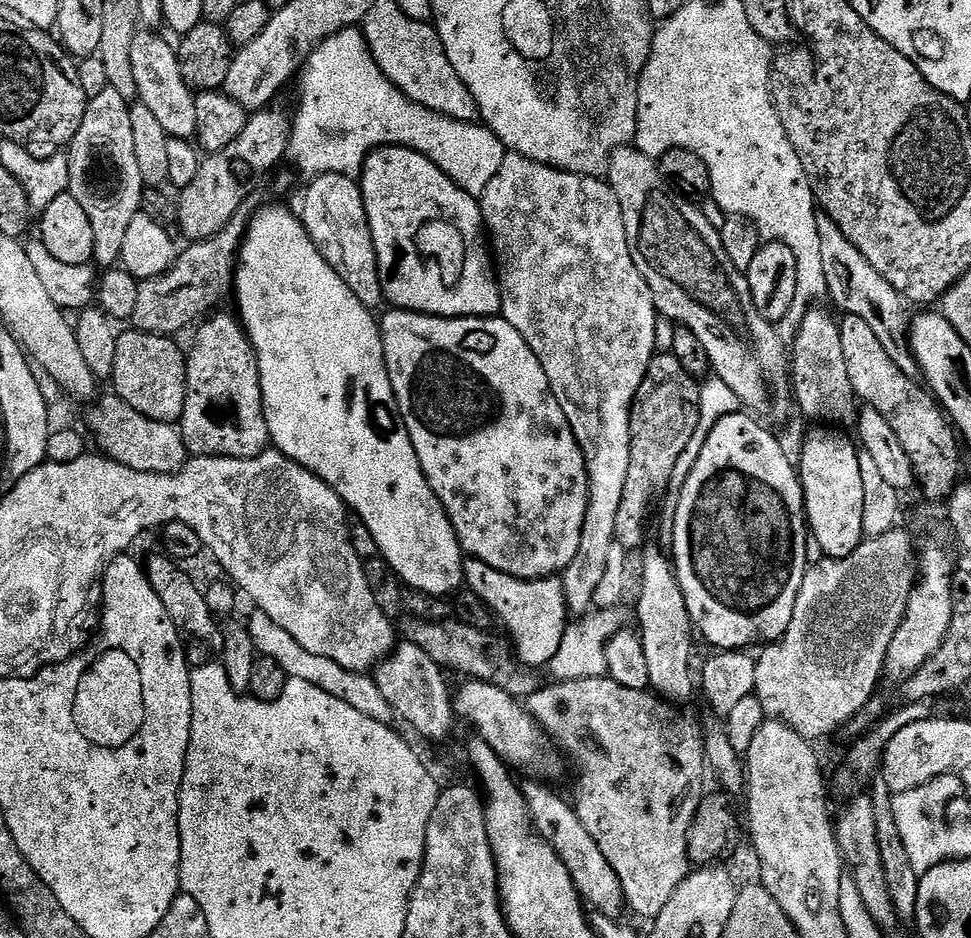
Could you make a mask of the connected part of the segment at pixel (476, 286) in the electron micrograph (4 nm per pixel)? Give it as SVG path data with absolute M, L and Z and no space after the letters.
M389 146L377 148L364 163L363 172L358 176L358 192L364 197L366 218L372 235L372 245L376 251L376 261L380 271L380 292L389 300L391 307L405 312L423 312L425 316L447 316L449 318L463 318L466 316L500 316L500 281L497 269L494 267L493 257L490 255L490 244L486 239L486 229L482 223L477 197L462 190L441 170L430 158L412 148Z

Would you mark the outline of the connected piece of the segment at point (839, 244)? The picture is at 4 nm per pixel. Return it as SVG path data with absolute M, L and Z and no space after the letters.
M817 211L815 222L818 227L820 258L820 274L823 274L826 286L831 298L843 313L858 315L863 318L874 332L876 340L879 340L882 348L891 356L892 362L902 370L904 375L917 381L921 377L920 367L917 360L909 349L908 330L910 316L906 314L906 302L900 292L883 278L882 274L867 262L865 255L849 239L842 234L828 213Z

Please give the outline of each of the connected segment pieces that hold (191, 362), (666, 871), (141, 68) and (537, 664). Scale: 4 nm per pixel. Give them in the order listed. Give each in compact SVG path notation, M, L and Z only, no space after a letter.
M219 312L209 315L195 329L198 339L212 340L216 348L196 348L187 357L188 393L178 427L189 453L253 460L270 448L256 351L252 349L243 323L235 315Z
M609 676L565 679L550 686L549 684L543 685L540 690L530 694L526 699L527 711L539 722L540 727L553 738L553 743L560 748L567 759L571 763L573 760L578 768L579 776L574 788L574 798L572 797L573 805L582 821L582 826L586 826L586 830L590 830L590 838L594 838L594 842L598 842L598 850L602 850L602 854L606 854L606 862L610 862L614 874L620 879L626 904L629 904L638 915L654 918L658 914L662 914L666 902L670 902L674 890L678 890L678 886L688 877L690 871L687 834L691 828L692 819L699 808L701 797L706 792L706 788L704 788L704 772L706 773L704 736L680 713L683 711L679 707L673 706L669 701L647 689L632 690L628 686L614 682Z
M137 31L134 46L130 46L130 66L134 70L136 83L135 95L139 103L148 107L153 112L154 118L158 118L158 123L168 137L191 141L197 135L196 96L182 78L177 49L173 45L171 48L162 37L155 36L152 32L155 31Z
M468 558L464 561L464 584L489 613L493 612L504 623L516 659L525 668L543 669L543 664L559 654L570 623L563 579L520 580L502 570L494 570L494 566L486 566L486 562Z

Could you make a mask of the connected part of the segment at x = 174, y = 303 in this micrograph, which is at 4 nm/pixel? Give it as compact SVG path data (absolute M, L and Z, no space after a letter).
M244 203L238 210L238 214L234 214L234 218L230 218L227 226L218 234L214 234L214 238L189 243L188 249L185 252L183 249L177 255L176 263L168 271L160 276L152 276L149 280L139 281L138 303L134 305L131 327L137 332L153 332L156 336L175 337L176 332L182 331L187 324L195 325L201 318L207 317L217 307L215 304L227 292L229 295L233 291L234 273L238 267L240 249L246 239L248 225L251 224L253 215L254 208L251 208L251 203Z

